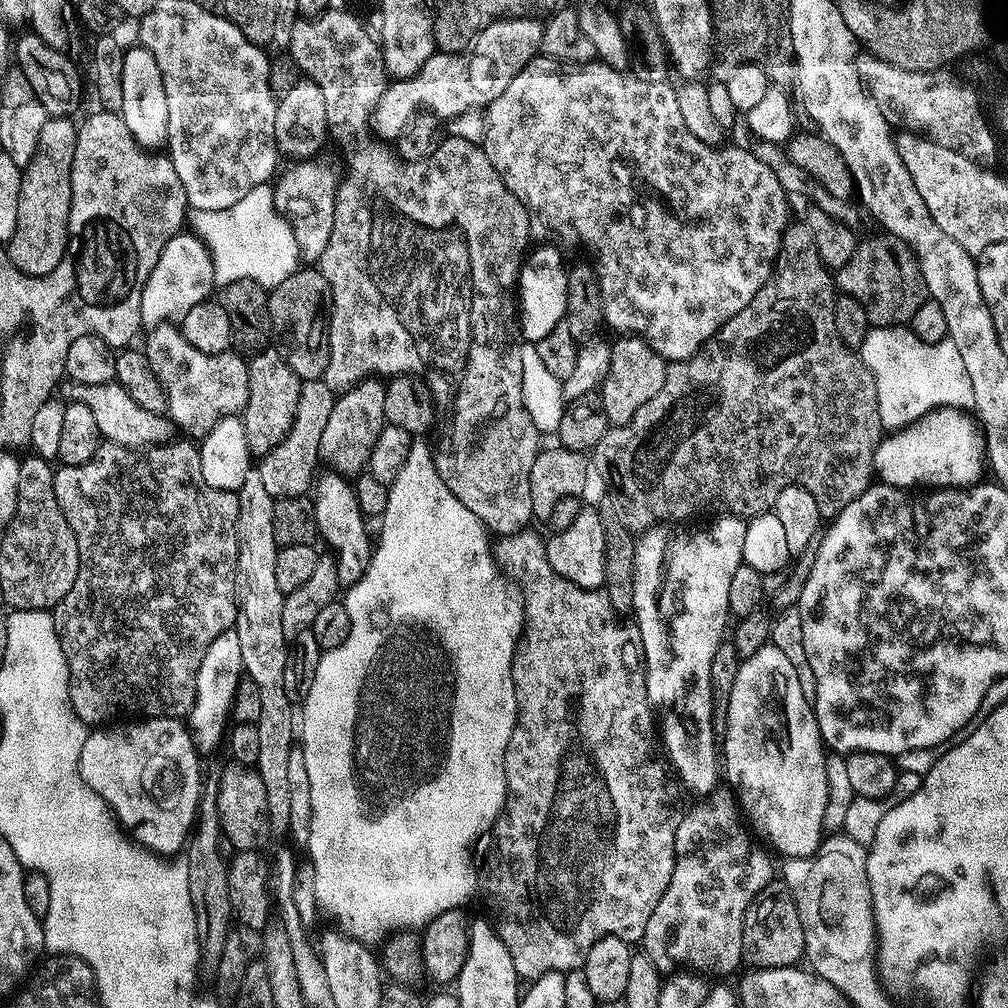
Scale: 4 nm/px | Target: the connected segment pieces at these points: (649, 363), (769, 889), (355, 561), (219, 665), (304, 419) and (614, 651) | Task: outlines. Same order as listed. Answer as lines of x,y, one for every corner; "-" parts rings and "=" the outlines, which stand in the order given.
624,334
619,338
620,341
612,344
610,370
598,389
604,413
608,415
609,425
612,426
630,422
630,418
638,414
638,409
645,402
650,402
650,398
658,394
658,390
662,390
662,382
666,382
666,370
668,369
668,364
664,359
639,336
=
773,878
750,902
744,914
742,934
743,963
753,969
790,967
799,965
804,956
802,922
798,918
798,906
794,906
794,894
784,885
783,879
=
339,474
327,475
321,475
314,484
316,526
322,540
324,536
325,542
333,548
329,549
336,557
338,582
341,589
347,590
360,581
362,574
366,574
366,570
372,561
374,540
373,537
368,537
368,528
364,525
366,514
360,509
355,487
=
230,627
222,634
218,634
214,642
210,642
210,650
206,650
206,658
202,658
202,666
198,666
196,697
186,717
186,727
192,734
197,753
212,752
225,739
230,728
236,687
243,675
245,670
238,634
235,627
=
323,378
305,380
301,383
298,410
294,410
294,422
286,438
282,438
282,442
278,442
278,446
274,446
274,450
265,454
258,464
262,483
273,498
309,495
318,476
318,471
316,472
320,464
318,445
322,443
322,433
326,422
330,422
330,410
334,410
336,397
337,393
333,392
330,386
326,386
=
528,531
511,532
499,537
494,544
497,565
504,570
517,568
524,572
525,578
532,580
532,593
526,596
524,631
512,659
512,681
516,687
516,729
510,734
504,755
508,798
500,817
492,826
491,835
496,836
496,845
484,868
482,864
478,876
478,896
484,899
488,907
487,915
498,938
502,938
502,946
510,950
510,962
514,962
514,970
521,981
533,982
546,971
559,970
565,973
571,972
573,968
583,968
590,946
594,946
594,942
603,936
618,936
629,942
643,941
646,922
650,922
650,914
654,914
654,906
658,906
658,898
666,894
666,886
670,886
670,874
674,874
674,838
682,815
682,808
676,803
680,800
682,785
662,747
658,724
656,728
656,720
652,717
654,708
648,699
648,674
644,670
640,629
635,623
623,624
620,621
623,620
621,613
614,610
604,588
583,588
558,574
558,570
550,564
545,537

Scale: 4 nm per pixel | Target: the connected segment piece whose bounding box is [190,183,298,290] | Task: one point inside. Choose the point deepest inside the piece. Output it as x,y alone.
228,232

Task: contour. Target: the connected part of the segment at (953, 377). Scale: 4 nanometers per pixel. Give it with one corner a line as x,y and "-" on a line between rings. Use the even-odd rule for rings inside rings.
872,326
858,351
864,365
874,374
878,414
885,429
903,430
934,408
959,406
968,410
973,407
974,386
957,347
949,338
932,344
918,338
908,326

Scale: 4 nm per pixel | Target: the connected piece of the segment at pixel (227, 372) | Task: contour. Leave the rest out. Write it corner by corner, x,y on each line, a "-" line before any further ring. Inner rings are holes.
172,322
155,325
149,332
142,351
168,395
167,415
185,437
202,438
222,418
243,413
248,401
248,360
239,351
202,354

